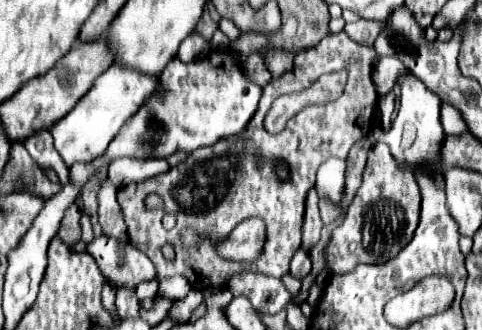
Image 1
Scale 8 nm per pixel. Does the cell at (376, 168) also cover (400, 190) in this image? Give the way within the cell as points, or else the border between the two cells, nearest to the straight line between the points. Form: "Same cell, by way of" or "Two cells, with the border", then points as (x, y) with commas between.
Same cell, by way of (387, 178)

